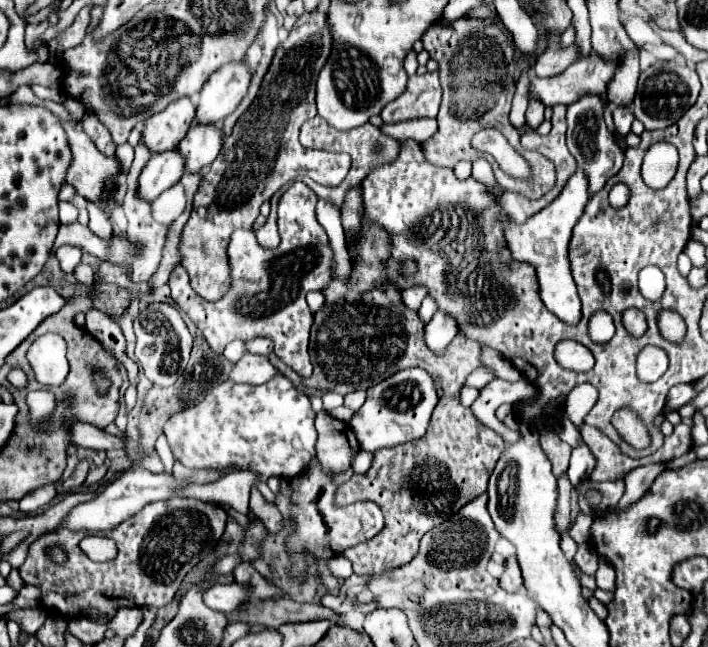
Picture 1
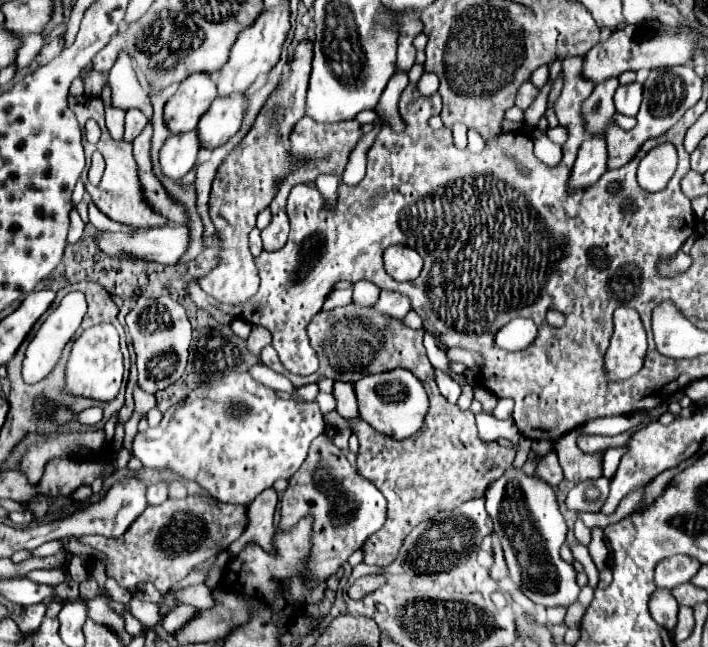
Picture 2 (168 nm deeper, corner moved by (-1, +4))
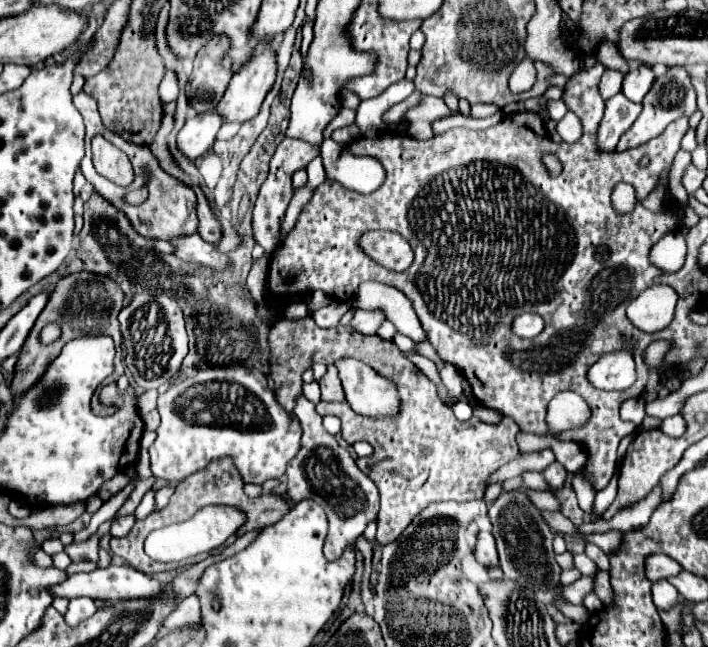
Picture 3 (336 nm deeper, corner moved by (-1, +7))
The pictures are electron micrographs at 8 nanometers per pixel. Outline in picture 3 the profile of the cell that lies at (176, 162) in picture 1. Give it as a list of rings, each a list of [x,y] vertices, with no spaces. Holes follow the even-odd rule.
[[[214,109],[192,115],[178,133],[180,151],[184,151],[190,159],[204,155],[208,149],[212,149],[216,133],[222,127],[222,123],[224,123],[222,115],[216,113]]]

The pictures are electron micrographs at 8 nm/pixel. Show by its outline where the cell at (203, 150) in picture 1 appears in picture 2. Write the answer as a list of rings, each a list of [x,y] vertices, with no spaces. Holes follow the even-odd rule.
[[[246,96],[216,98],[198,122],[198,138],[202,148],[218,148],[226,144],[240,128],[246,114]]]

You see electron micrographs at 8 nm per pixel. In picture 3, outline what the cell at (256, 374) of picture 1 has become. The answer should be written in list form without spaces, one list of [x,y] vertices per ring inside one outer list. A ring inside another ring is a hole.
[[[302,395],[296,399],[294,413],[302,427],[302,441],[300,441],[300,451],[296,453],[294,461],[288,463],[288,469],[286,469],[286,475],[288,475],[286,495],[294,503],[302,499],[314,499],[324,507],[328,515],[328,523],[330,523],[330,531],[324,543],[324,557],[328,561],[336,561],[340,559],[344,547],[348,543],[354,543],[358,535],[364,533],[366,525],[376,519],[380,495],[372,479],[356,467],[356,461],[350,457],[350,453],[342,449],[328,431],[324,431],[322,417],[316,413],[314,403],[310,403]]]

